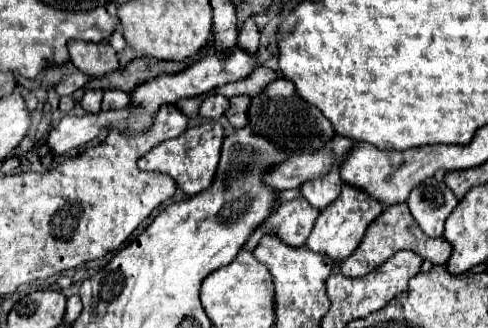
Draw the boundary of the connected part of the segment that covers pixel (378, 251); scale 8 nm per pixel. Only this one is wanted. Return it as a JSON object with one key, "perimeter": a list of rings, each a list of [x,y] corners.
{"perimeter":[[[395,204],[395,206],[389,206],[387,210],[383,210],[379,214],[379,218],[371,222],[371,226],[367,228],[367,234],[361,240],[359,248],[355,250],[355,254],[351,258],[341,262],[339,272],[343,276],[351,276],[351,278],[367,276],[369,272],[373,272],[377,266],[381,266],[387,258],[391,258],[399,250],[417,252],[423,260],[429,260],[429,262],[441,264],[441,266],[445,266],[449,256],[451,256],[451,246],[449,246],[449,242],[445,238],[427,238],[421,232],[421,228],[413,222],[413,216],[409,214],[409,208],[405,204]]]}

